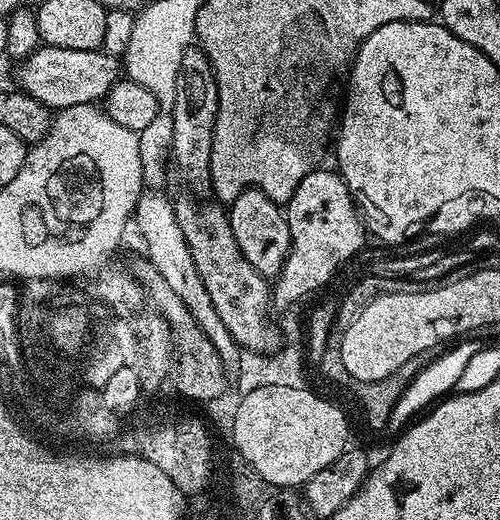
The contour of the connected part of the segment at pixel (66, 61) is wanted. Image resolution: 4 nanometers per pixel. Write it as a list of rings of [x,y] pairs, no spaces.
[[[40,46],[23,59],[18,68],[18,87],[22,92],[52,110],[102,101],[121,76],[120,61],[116,57],[114,60],[107,50],[65,50]]]

